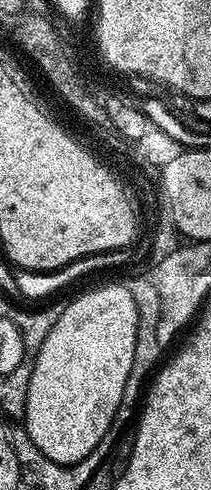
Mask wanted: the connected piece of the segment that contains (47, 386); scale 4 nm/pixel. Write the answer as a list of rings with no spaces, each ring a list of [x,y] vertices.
[[[123,282],[83,292],[72,304],[62,305],[57,322],[53,322],[45,342],[41,342],[39,353],[35,356],[25,402],[27,413],[22,419],[32,444],[46,458],[66,465],[79,463],[97,445],[108,439],[107,431],[119,408],[124,407],[125,382],[129,382],[129,374],[133,370],[135,343],[139,341],[141,331],[139,312],[140,305],[136,304],[133,294]]]

